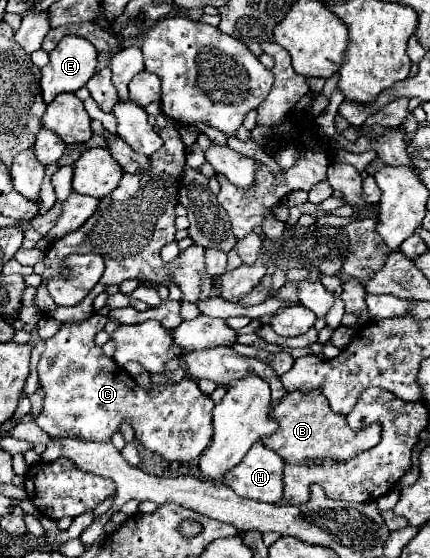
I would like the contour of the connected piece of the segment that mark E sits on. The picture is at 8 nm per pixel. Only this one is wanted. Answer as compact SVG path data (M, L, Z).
M66 35L54 51L50 63L42 69L42 95L52 103L58 93L76 93L94 75L98 51L94 45L78 35Z

